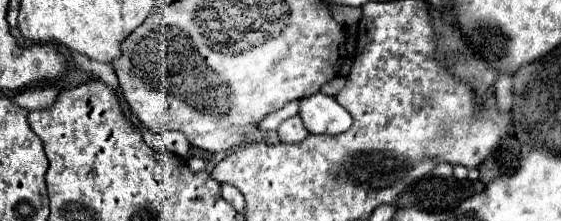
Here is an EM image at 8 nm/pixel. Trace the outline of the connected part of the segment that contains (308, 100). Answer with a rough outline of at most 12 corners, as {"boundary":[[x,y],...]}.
{"boundary":[[325,93],[299,101],[313,135],[349,129],[349,113]]}

